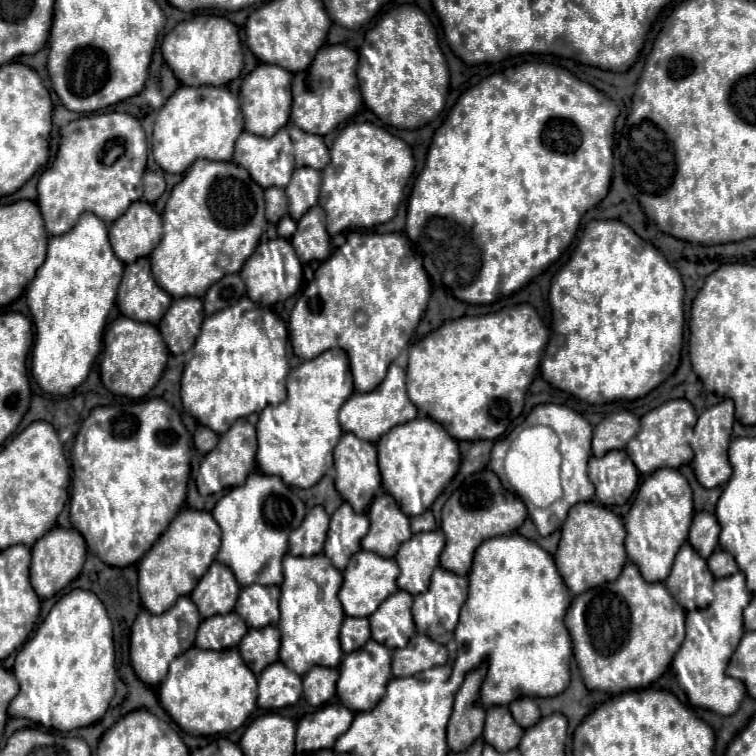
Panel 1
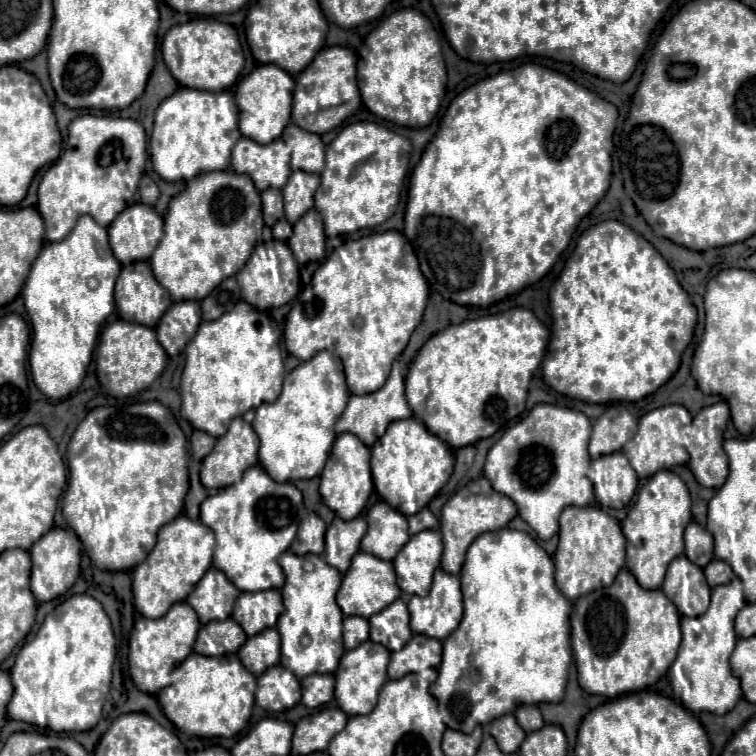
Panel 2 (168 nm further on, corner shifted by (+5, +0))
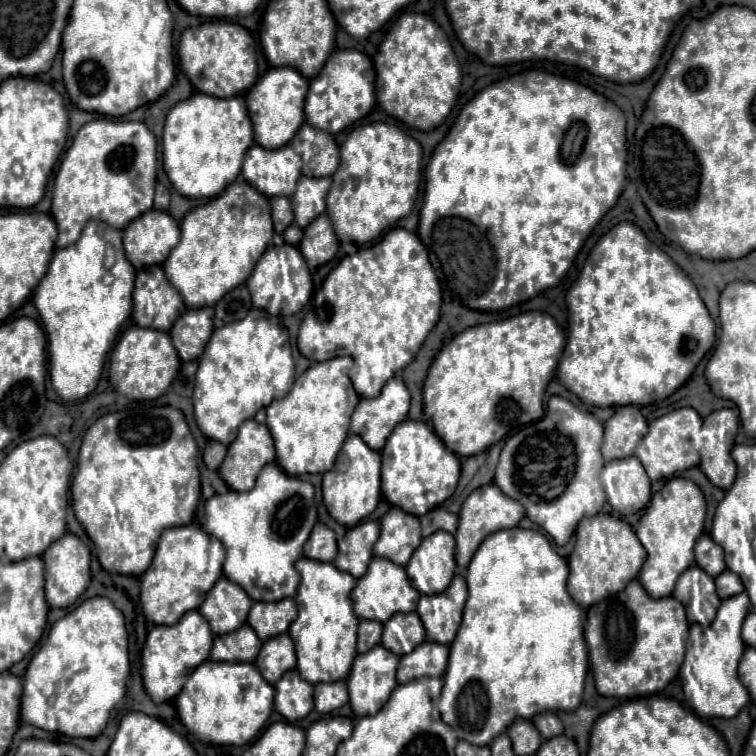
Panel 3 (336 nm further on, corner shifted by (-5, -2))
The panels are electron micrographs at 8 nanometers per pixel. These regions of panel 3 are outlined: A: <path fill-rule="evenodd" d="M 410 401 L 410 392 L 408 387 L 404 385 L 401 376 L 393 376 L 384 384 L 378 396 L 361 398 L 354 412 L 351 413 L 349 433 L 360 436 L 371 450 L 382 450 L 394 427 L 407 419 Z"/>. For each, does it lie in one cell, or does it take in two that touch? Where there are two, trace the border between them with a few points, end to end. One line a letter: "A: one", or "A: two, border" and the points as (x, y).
A: one

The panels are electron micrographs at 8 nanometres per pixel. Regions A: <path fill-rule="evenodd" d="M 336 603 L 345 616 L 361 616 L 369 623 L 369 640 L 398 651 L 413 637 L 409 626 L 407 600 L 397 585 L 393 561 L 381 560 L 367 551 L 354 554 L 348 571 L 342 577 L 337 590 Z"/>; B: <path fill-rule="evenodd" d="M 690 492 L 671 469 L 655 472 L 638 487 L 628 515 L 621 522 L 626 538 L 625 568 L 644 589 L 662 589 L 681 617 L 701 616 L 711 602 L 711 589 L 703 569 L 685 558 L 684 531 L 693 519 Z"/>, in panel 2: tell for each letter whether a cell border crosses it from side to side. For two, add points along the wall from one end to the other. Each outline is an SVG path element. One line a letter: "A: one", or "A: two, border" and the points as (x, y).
A: two, border (401, 596), (398, 596), (367, 618)
B: two, border (683, 553), (667, 566), (661, 588)

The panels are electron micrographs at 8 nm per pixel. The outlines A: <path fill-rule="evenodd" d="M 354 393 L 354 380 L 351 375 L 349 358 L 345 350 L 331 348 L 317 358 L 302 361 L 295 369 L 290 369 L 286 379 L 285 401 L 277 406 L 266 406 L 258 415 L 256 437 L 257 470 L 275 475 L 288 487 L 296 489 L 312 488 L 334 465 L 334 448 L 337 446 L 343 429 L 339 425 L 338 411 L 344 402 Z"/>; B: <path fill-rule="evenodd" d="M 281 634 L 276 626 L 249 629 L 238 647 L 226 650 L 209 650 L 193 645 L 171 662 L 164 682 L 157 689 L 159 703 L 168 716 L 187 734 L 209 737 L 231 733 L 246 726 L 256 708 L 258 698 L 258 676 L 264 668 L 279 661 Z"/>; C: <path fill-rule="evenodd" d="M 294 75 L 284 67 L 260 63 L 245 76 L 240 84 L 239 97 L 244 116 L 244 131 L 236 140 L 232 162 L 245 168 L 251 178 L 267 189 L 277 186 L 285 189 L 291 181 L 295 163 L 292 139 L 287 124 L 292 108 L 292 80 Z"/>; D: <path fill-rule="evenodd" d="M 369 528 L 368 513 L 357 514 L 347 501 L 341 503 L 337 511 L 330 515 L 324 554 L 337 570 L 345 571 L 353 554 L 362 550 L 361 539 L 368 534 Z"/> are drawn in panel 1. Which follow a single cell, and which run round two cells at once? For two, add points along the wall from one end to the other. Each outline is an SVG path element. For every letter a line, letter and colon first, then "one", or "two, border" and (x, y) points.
A: one
B: two, border (238, 647), (237, 649), (242, 661), (257, 677)
C: two, border (285, 128), (281, 127), (269, 137), (244, 131)
D: one

